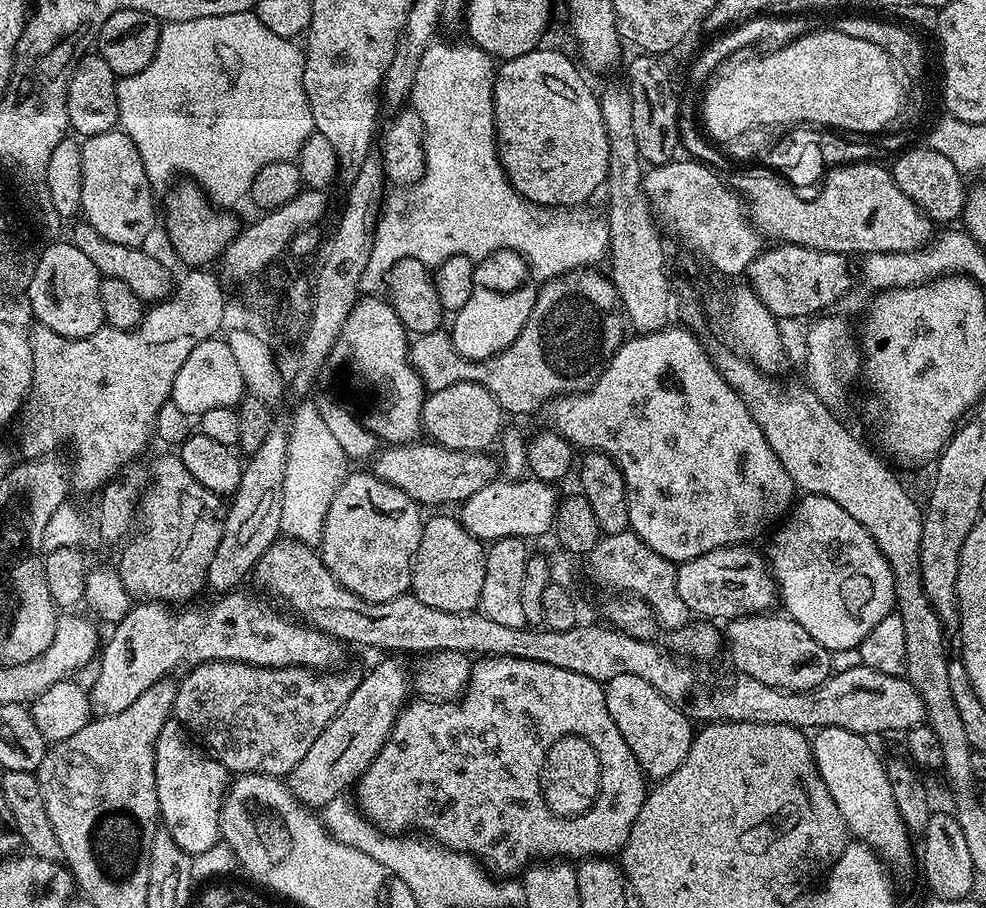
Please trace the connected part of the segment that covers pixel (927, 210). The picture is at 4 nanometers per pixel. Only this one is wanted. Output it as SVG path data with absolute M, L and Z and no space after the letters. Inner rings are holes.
M927 146L906 148L899 153L901 156L890 164L898 190L902 190L902 194L906 194L906 198L910 198L910 202L914 202L914 206L918 206L921 212L937 225L948 224L951 220L959 221L964 214L965 177L956 169L954 162L950 162L946 154L938 154L938 150Z

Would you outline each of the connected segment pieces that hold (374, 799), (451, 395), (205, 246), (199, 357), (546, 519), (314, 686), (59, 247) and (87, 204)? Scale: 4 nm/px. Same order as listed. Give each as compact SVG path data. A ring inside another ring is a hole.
M488 654L473 663L468 687L458 702L437 702L431 698L414 700L401 708L388 741L354 785L356 807L379 831L404 834L415 830L438 844L453 848L455 852L467 852L476 857L489 872L500 878L515 877L523 873L529 864L548 862L553 858L579 862L589 858L608 858L623 849L630 838L630 826L634 826L634 818L638 818L638 810L642 810L644 805L646 790L626 794L622 810L614 810L608 822L592 822L592 826L586 828L584 824L590 822L584 822L582 818L572 824L562 824L562 818L558 818L548 806L548 792L560 792L558 788L564 788L556 780L556 766L560 760L564 762L568 758L570 762L564 764L570 766L566 774L570 786L580 784L580 778L576 778L580 776L578 770L590 772L590 778L594 778L594 754L600 754L594 742L590 738L566 738L552 740L548 744L548 730L552 724L552 736L566 736L558 734L560 726L584 726L586 722L590 722L590 726L600 726L600 720L596 720L600 716L598 712L608 709L601 681L546 662ZM562 712L594 712L594 716L586 714L584 718L584 714L574 714L574 718L568 718L570 714Z
M454 382L446 390L428 392L424 398L420 423L427 439L450 450L463 452L488 452L502 435L500 423L506 419L494 394L476 382Z
M181 179L173 183L168 190L168 197L165 200L163 197L162 200L162 228L164 224L165 230L168 231L168 240L172 243L177 258L185 260L188 266L208 266L211 265L208 264L211 260L219 261L238 231L238 223L236 224L235 218L231 216L233 213L213 204L208 198L208 193L191 179Z
M213 338L198 342L198 346L190 350L186 362L182 362L182 370L178 370L178 378L174 378L170 402L189 418L199 418L206 410L218 410L218 406L236 408L245 395L242 373L227 339Z
M498 478L462 501L458 519L461 526L481 542L505 540L508 536L529 538L544 536L547 532L549 535L556 523L556 491L553 485L535 478Z
M229 660L197 664L189 672L192 673L184 681L179 681L176 690L175 719L193 737L199 738L203 747L229 773L257 772L281 778L287 777L294 766L306 758L306 750L314 746L318 734L322 734L322 730L326 730L326 726L340 713L342 706L346 706L346 698L354 694L358 683L357 673L352 672L321 674L310 668L259 668L253 664L239 664Z
M48 242L44 253L34 260L32 281L28 297L32 303L32 315L39 323L50 326L66 338L86 338L99 328L105 327L102 302L98 298L98 286L102 279L94 262L71 242Z
M113 130L106 134L89 136L80 144L82 154L82 206L83 219L102 238L110 238L110 242L118 242L122 246L139 248L147 245L148 235L152 227L158 224L158 196L154 191L152 180L146 174L146 166L142 166L142 154L138 154L138 146L134 146L131 138L122 130Z

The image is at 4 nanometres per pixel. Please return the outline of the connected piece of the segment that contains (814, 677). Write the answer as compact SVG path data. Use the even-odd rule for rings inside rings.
M761 614L758 616L740 616L737 620L729 620L726 624L726 656L732 659L732 664L737 673L754 678L758 682L766 682L766 686L774 686L791 692L809 692L818 686L822 686L833 675L832 653L824 648L798 622L794 622L791 616L779 614Z

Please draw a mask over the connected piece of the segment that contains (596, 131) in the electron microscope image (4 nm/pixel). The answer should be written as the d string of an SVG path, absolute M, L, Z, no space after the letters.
M537 46L532 51L522 54L513 60L503 61L496 68L496 78L492 82L492 97L494 98L494 122L496 123L496 149L500 165L504 168L504 173L508 176L508 181L514 186L518 195L529 200L531 204L539 204L553 210L572 210L577 206L584 206L588 199L596 191L605 187L608 179L608 139L606 138L606 126L602 122L602 110L597 93L592 93L590 85L584 81L585 73L578 67L577 61L567 56L564 52L559 52L556 48L544 48Z

